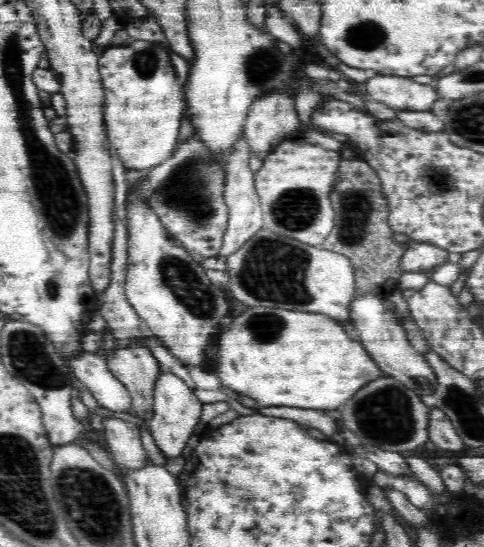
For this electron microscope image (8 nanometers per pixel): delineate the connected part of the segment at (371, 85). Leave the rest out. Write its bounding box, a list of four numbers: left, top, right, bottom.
[367,75,439,111]

